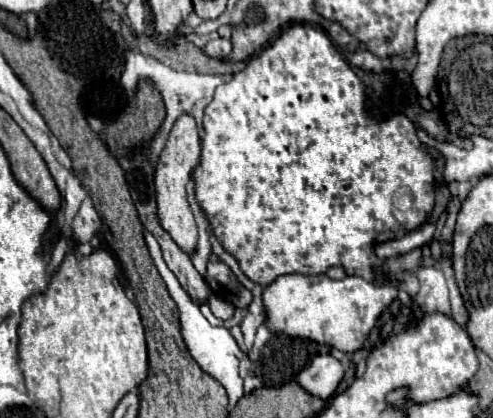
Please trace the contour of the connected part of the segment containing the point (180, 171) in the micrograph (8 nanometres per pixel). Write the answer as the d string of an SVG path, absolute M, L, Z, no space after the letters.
M183 115L175 127L171 129L171 135L167 139L165 151L159 159L157 171L155 171L155 189L157 189L157 207L159 207L159 221L161 227L171 235L171 239L187 253L195 253L195 245L197 245L197 225L195 225L195 217L193 211L187 203L187 191L185 185L191 179L193 169L199 165L199 153L201 153L201 145L199 145L199 131L197 125L193 121L193 117Z

